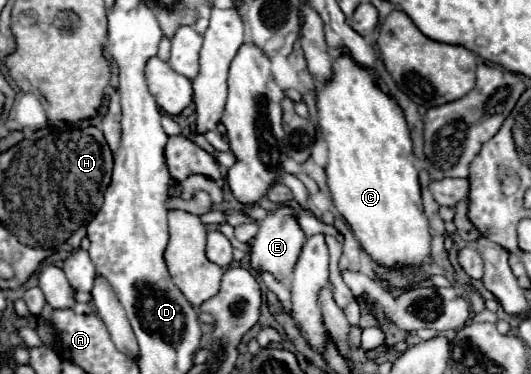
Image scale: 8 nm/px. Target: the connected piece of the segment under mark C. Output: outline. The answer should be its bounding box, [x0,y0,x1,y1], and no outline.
[316,49,430,265]

